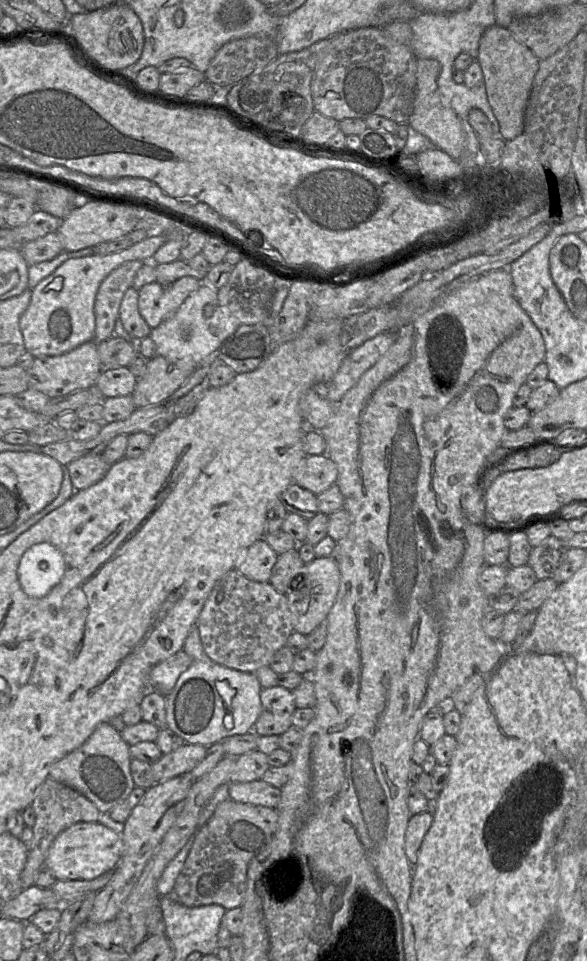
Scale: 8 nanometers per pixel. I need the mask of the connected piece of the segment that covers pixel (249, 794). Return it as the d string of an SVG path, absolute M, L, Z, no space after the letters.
M262 780L246 783L228 783L230 798L243 804L264 806L275 809L281 798L280 788L276 788Z

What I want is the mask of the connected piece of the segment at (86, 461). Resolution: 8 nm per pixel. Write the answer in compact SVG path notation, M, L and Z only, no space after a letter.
M102 453L85 455L67 464L70 480L76 491L86 489L100 481L110 466Z

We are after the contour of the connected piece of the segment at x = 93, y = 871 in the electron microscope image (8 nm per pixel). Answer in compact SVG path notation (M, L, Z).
M79 822L62 831L52 843L45 865L57 880L93 880L113 871L122 855L123 840L98 822Z

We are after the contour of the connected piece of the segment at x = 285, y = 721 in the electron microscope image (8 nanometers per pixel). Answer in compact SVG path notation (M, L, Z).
M279 685L262 688L262 712L252 730L258 736L280 736L293 725L292 715L297 709L292 691Z

